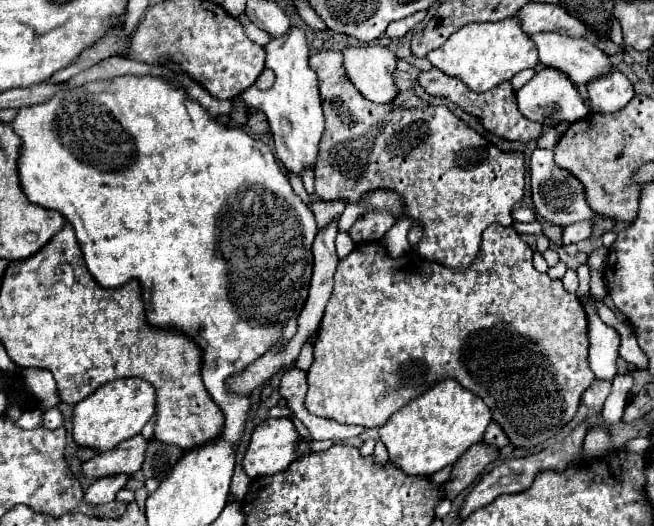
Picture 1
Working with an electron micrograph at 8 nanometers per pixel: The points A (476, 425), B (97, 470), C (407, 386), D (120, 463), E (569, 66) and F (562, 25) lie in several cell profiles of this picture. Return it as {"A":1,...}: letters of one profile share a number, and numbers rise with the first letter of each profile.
{"A":1,"B":2,"C":3,"D":2,"E":4,"F":5}

